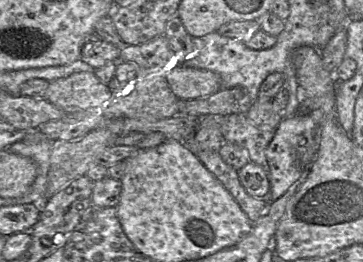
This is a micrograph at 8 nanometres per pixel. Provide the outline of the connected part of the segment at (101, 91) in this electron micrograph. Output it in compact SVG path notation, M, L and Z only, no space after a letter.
M77 72L50 81L46 99L65 112L100 107L112 96L109 87L92 72Z

